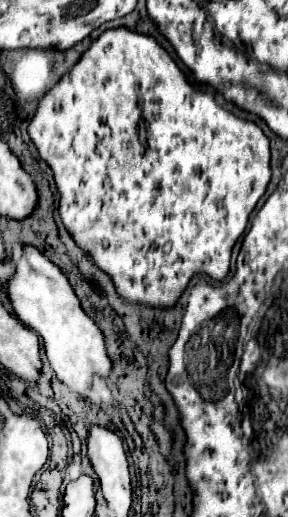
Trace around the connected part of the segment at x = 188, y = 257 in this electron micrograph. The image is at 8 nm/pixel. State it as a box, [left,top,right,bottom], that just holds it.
[28,28,270,306]

